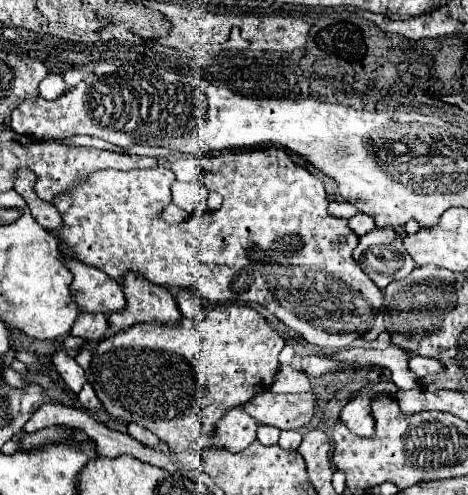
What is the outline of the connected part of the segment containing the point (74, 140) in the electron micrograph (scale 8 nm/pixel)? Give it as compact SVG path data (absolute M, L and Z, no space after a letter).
M72 136L72 138L66 138L66 140L58 140L58 142L66 142L66 144L74 144L74 146L94 146L94 148L100 148L100 150L110 150L110 152L124 154L124 148L108 144L108 142L98 140L98 138L88 138L88 136Z

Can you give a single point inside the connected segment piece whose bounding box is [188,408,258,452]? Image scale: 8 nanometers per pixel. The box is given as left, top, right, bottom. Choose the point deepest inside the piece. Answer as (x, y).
(235, 430)

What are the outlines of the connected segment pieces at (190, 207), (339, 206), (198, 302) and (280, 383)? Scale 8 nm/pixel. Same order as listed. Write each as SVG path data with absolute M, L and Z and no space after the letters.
M176 180L172 184L172 202L190 214L204 212L206 210L206 198L208 198L208 190L202 182L186 184L186 182Z
M332 202L330 204L330 216L334 216L334 218L352 218L354 214L358 212L358 208L354 208L352 204L348 204L348 202Z
M182 288L182 290L178 292L178 296L176 296L176 302L178 302L184 318L188 318L188 320L192 320L192 322L198 320L198 316L200 316L200 306L202 306L202 298L200 298L194 290Z
M284 364L284 366L278 368L276 380L270 386L270 390L278 392L278 394L282 394L282 392L284 394L286 392L306 392L306 390L312 390L312 384L302 370L296 370L294 366Z

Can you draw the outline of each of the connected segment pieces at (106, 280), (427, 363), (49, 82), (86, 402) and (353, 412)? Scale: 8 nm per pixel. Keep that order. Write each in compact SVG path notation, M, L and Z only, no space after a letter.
M66 260L74 274L72 292L82 312L88 314L110 314L126 308L122 286L98 268L92 268L78 260Z
M412 356L410 358L410 370L416 374L416 376L426 376L426 374L438 374L438 372L444 372L442 364L434 358L422 358L422 356Z
M48 74L42 82L40 82L40 96L42 98L48 98L48 100L54 100L58 96L62 96L70 86L62 80L62 76L58 74Z
M86 382L86 384L84 384L84 388L80 390L80 394L78 394L78 400L80 400L80 404L82 404L86 410L102 408L100 400L96 398L96 394L94 394L94 390L92 390L92 386L90 386L88 382Z
M384 380L378 384L366 386L362 394L358 394L352 402L348 402L340 412L340 418L346 422L346 426L358 436L374 434L374 420L370 416L370 402L374 396L390 396L390 382Z

